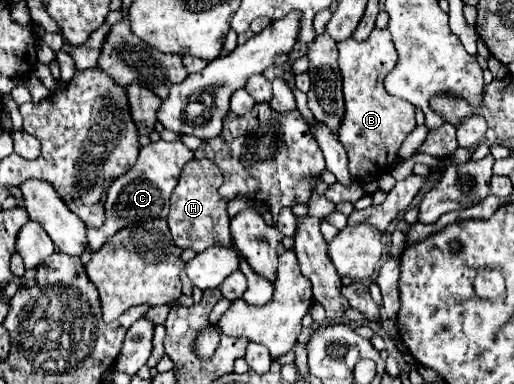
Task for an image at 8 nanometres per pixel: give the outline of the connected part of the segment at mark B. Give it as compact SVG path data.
M376 27L364 41L340 41L338 51L346 101L346 115L338 139L348 153L352 177L356 181L362 181L366 175L374 175L378 179L390 171L398 159L398 149L404 137L416 127L416 107L384 91L382 79L396 65L396 49L388 29Z

